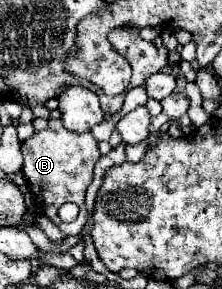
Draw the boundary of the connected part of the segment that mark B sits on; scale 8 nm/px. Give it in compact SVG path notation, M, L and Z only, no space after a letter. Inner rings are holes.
M49 120L49 126L45 130L35 132L35 136L31 136L29 140L23 142L21 146L23 152L23 176L33 192L35 198L35 210L43 216L47 216L53 224L59 226L59 230L65 236L71 234L79 234L83 230L83 226L87 224L87 206L85 206L85 190L93 180L93 168L95 162L99 160L99 148L97 148L97 140L93 138L91 132L69 132L63 128L61 120ZM65 202L73 202L79 206L79 216L77 220L65 224L61 222L57 210L65 204Z

